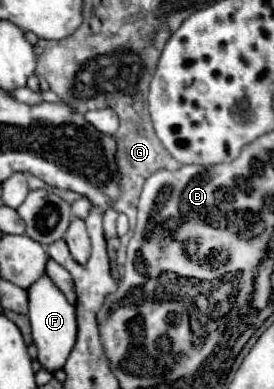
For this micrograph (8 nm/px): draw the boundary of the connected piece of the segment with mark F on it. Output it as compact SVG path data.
M45 275L37 283L33 283L33 287L29 287L27 293L29 293L29 319L31 319L31 329L33 329L33 343L37 345L37 351L39 351L37 359L45 371L55 373L63 369L73 349L73 343L77 339L75 307L67 303L63 293Z

